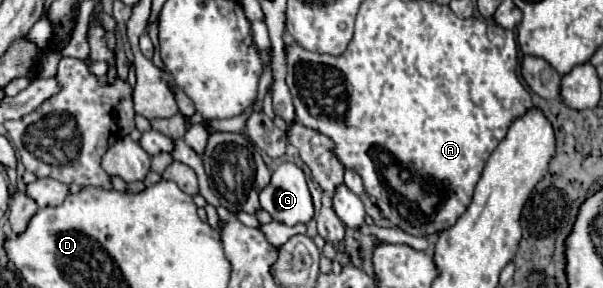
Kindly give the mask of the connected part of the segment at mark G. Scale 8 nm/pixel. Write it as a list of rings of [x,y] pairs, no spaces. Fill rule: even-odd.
[[[292,162],[280,164],[270,184],[260,190],[260,206],[286,226],[306,224],[314,216],[314,208],[304,172]]]

